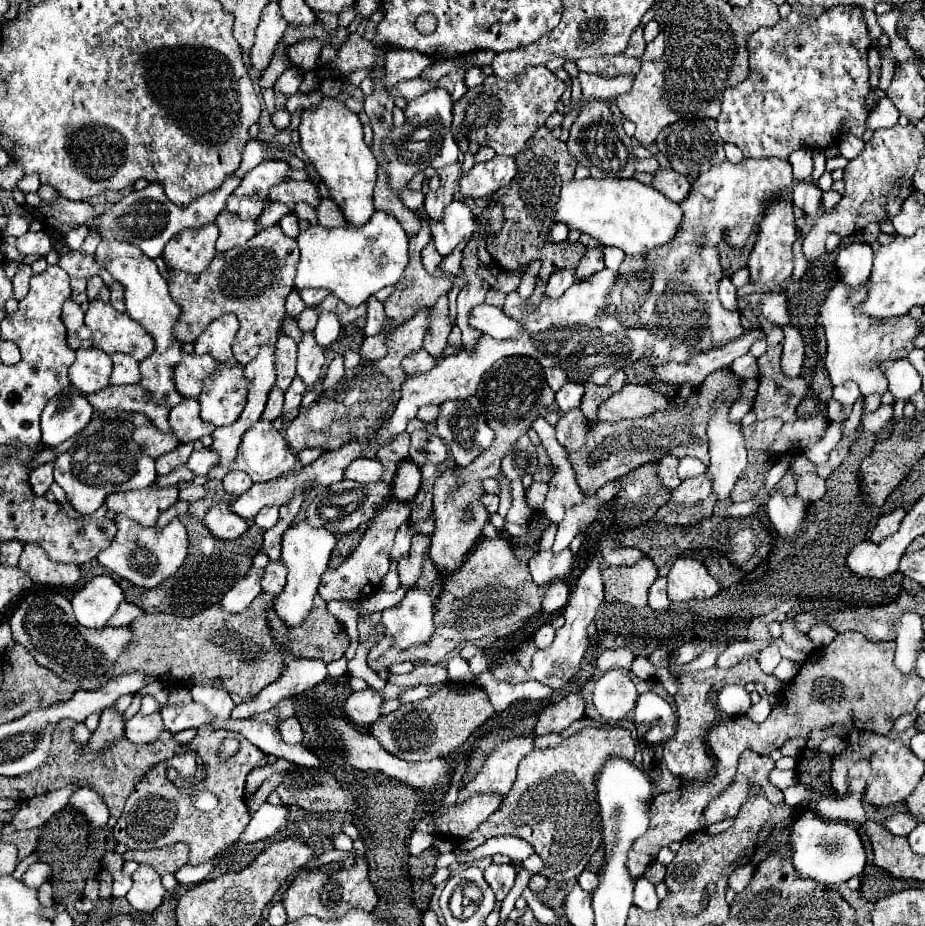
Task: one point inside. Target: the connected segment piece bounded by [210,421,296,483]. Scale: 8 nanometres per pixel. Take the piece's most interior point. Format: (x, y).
(264, 454)

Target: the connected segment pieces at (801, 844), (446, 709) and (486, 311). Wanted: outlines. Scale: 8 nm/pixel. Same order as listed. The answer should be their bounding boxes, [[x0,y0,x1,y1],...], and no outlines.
[[790,811,866,885],[370,683,494,761],[470,305,522,339]]

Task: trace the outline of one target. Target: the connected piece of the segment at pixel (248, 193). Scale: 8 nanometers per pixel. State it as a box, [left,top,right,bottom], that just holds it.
[234,161,292,207]

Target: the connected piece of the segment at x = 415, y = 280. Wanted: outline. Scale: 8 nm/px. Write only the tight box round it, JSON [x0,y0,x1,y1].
[384,217,452,323]

